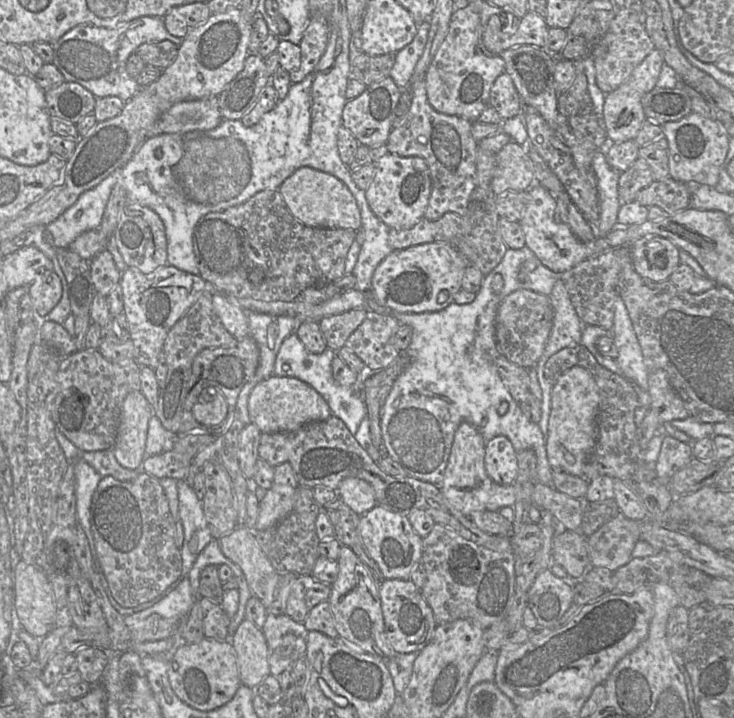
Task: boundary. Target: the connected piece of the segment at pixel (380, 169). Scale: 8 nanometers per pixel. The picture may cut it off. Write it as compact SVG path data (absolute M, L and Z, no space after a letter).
M387 153L373 164L375 172L365 190L371 211L390 229L412 228L424 218L431 193L431 179L425 160L415 156L401 157Z

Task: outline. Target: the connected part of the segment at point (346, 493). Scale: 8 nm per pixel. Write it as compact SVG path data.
M359 478L343 479L336 492L338 497L359 515L365 514L378 504L372 486Z

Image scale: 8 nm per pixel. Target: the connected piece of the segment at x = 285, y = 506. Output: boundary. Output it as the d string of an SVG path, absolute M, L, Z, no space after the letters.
M273 485L260 502L255 530L265 530L284 519L293 509L297 488Z

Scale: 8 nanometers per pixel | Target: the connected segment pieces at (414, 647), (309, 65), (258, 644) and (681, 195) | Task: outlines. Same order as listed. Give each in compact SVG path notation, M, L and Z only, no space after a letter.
M384 579L379 583L387 638L396 653L420 652L433 638L438 623L427 601L411 580Z
M311 17L299 44L301 49L301 65L290 73L292 83L303 81L319 63L329 42L329 26L323 18Z
M246 618L229 640L237 658L241 684L255 689L271 674L268 646L262 629Z
M668 178L639 191L635 202L646 207L658 206L672 215L690 207L690 192L687 184Z

